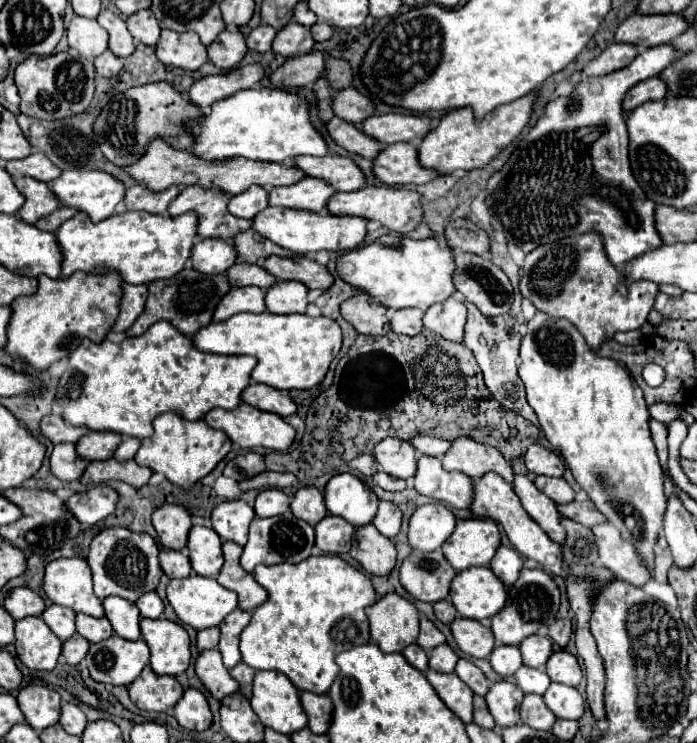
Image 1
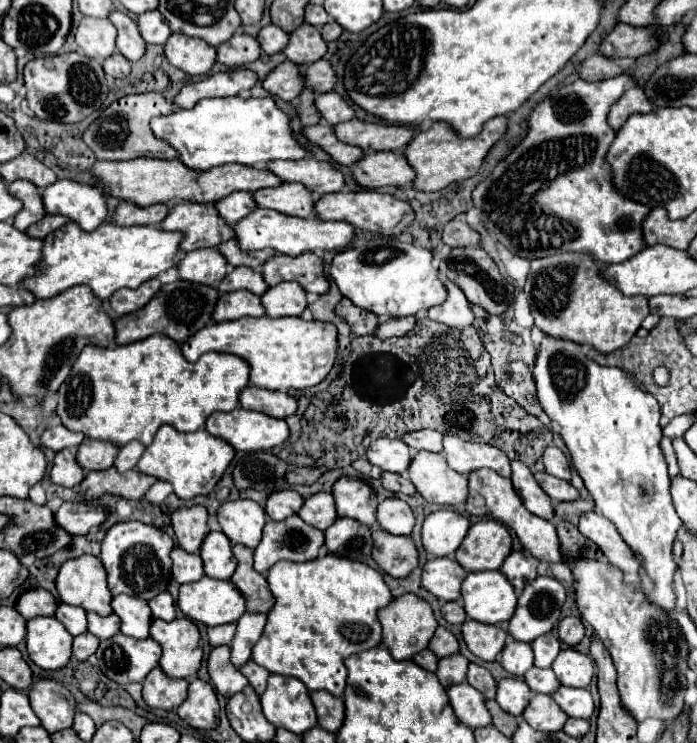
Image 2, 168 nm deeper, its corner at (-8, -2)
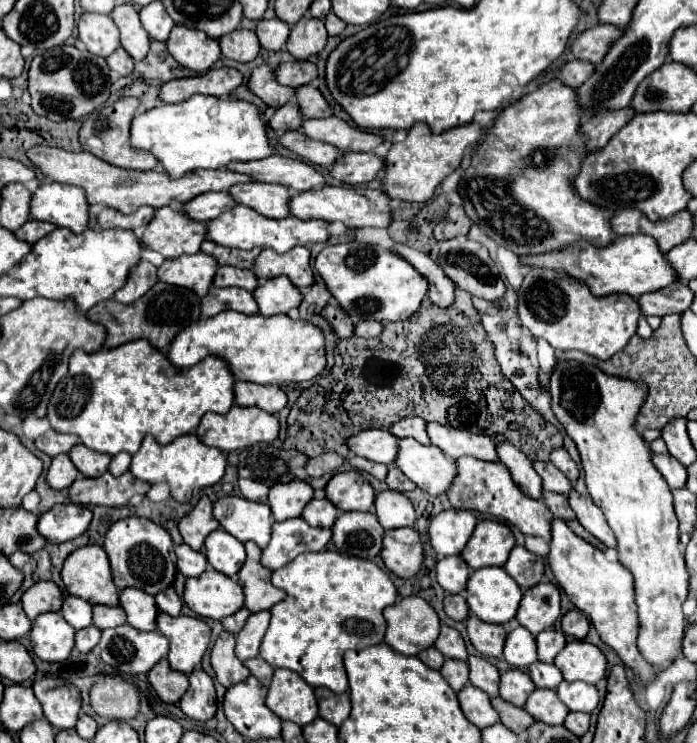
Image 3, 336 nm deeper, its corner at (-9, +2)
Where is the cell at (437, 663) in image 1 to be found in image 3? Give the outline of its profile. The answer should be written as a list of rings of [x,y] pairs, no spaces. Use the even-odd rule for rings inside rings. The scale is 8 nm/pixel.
[[[445,660],[443,668],[439,672],[443,674],[443,678],[447,680],[447,684],[455,692],[463,690],[469,684],[469,666],[467,666],[467,662],[461,662],[461,660]]]

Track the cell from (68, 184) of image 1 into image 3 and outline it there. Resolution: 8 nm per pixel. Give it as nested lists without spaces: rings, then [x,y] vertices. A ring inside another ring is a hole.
[[[59,182],[41,184],[31,198],[31,218],[51,222],[59,228],[67,228],[73,234],[81,234],[89,222],[89,204],[83,190]]]

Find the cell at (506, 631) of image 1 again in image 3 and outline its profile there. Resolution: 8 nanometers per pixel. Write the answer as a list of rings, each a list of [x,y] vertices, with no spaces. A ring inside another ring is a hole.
[[[539,582],[531,586],[521,600],[517,620],[533,636],[551,628],[559,616],[559,588],[551,582]]]

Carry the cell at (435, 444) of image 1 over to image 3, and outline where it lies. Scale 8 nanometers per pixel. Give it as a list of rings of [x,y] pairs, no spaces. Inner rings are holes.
[[[403,418],[395,424],[389,426],[389,432],[395,436],[395,438],[415,438],[417,442],[421,444],[429,444],[429,438],[427,438],[427,432],[425,432],[425,420],[423,418]]]

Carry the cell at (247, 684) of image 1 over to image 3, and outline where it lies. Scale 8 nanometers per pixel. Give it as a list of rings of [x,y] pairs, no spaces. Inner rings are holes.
[[[251,658],[251,660],[247,660],[247,662],[243,662],[249,670],[251,670],[251,674],[255,676],[255,678],[259,678],[259,682],[263,684],[263,686],[269,686],[269,682],[271,682],[271,676],[273,676],[273,670],[275,668],[271,668],[263,658]]]

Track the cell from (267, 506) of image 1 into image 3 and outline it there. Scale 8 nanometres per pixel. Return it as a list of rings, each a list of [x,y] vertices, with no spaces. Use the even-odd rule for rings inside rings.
[[[291,480],[287,484],[275,484],[269,490],[269,508],[277,522],[299,518],[307,502],[311,502],[315,490],[303,480]]]

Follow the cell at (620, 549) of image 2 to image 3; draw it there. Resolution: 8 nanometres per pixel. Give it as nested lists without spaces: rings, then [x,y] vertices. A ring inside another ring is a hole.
[[[571,490],[569,492],[569,506],[577,514],[577,520],[581,522],[581,526],[585,526],[605,546],[615,548],[615,536],[611,534],[611,528],[607,526],[605,516],[589,496],[581,496],[579,492]]]

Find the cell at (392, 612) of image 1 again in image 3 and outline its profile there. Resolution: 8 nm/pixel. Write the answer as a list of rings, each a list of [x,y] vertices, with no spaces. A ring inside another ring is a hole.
[[[407,596],[385,612],[385,642],[403,656],[417,656],[435,644],[441,624],[437,612],[419,596]]]

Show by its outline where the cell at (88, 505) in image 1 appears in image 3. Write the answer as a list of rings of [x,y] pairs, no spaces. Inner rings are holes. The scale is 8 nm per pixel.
[[[57,504],[49,512],[39,516],[37,530],[47,542],[67,542],[83,534],[91,522],[93,514],[85,506],[75,504]]]

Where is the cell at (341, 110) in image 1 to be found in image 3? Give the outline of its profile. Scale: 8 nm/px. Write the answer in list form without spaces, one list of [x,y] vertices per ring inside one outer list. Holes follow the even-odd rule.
[[[311,84],[295,88],[295,102],[305,118],[327,118],[333,114],[331,106],[325,102],[321,92]]]

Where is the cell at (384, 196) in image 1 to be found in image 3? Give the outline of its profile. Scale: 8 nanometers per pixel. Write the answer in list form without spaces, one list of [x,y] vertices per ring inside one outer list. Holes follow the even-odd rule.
[[[323,186],[319,190],[307,190],[291,196],[289,200],[291,216],[301,220],[325,220],[325,222],[343,222],[349,228],[363,228],[363,226],[375,226],[375,228],[387,228],[391,222],[389,214],[389,198],[383,194],[383,190],[369,190],[361,186]]]

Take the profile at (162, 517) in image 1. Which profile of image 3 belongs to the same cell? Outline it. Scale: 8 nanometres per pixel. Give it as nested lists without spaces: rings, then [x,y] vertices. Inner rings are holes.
[[[201,496],[197,506],[179,522],[179,532],[185,544],[189,544],[195,550],[201,550],[205,538],[219,528],[219,522],[215,522],[211,508],[213,508],[213,502],[207,496]]]

